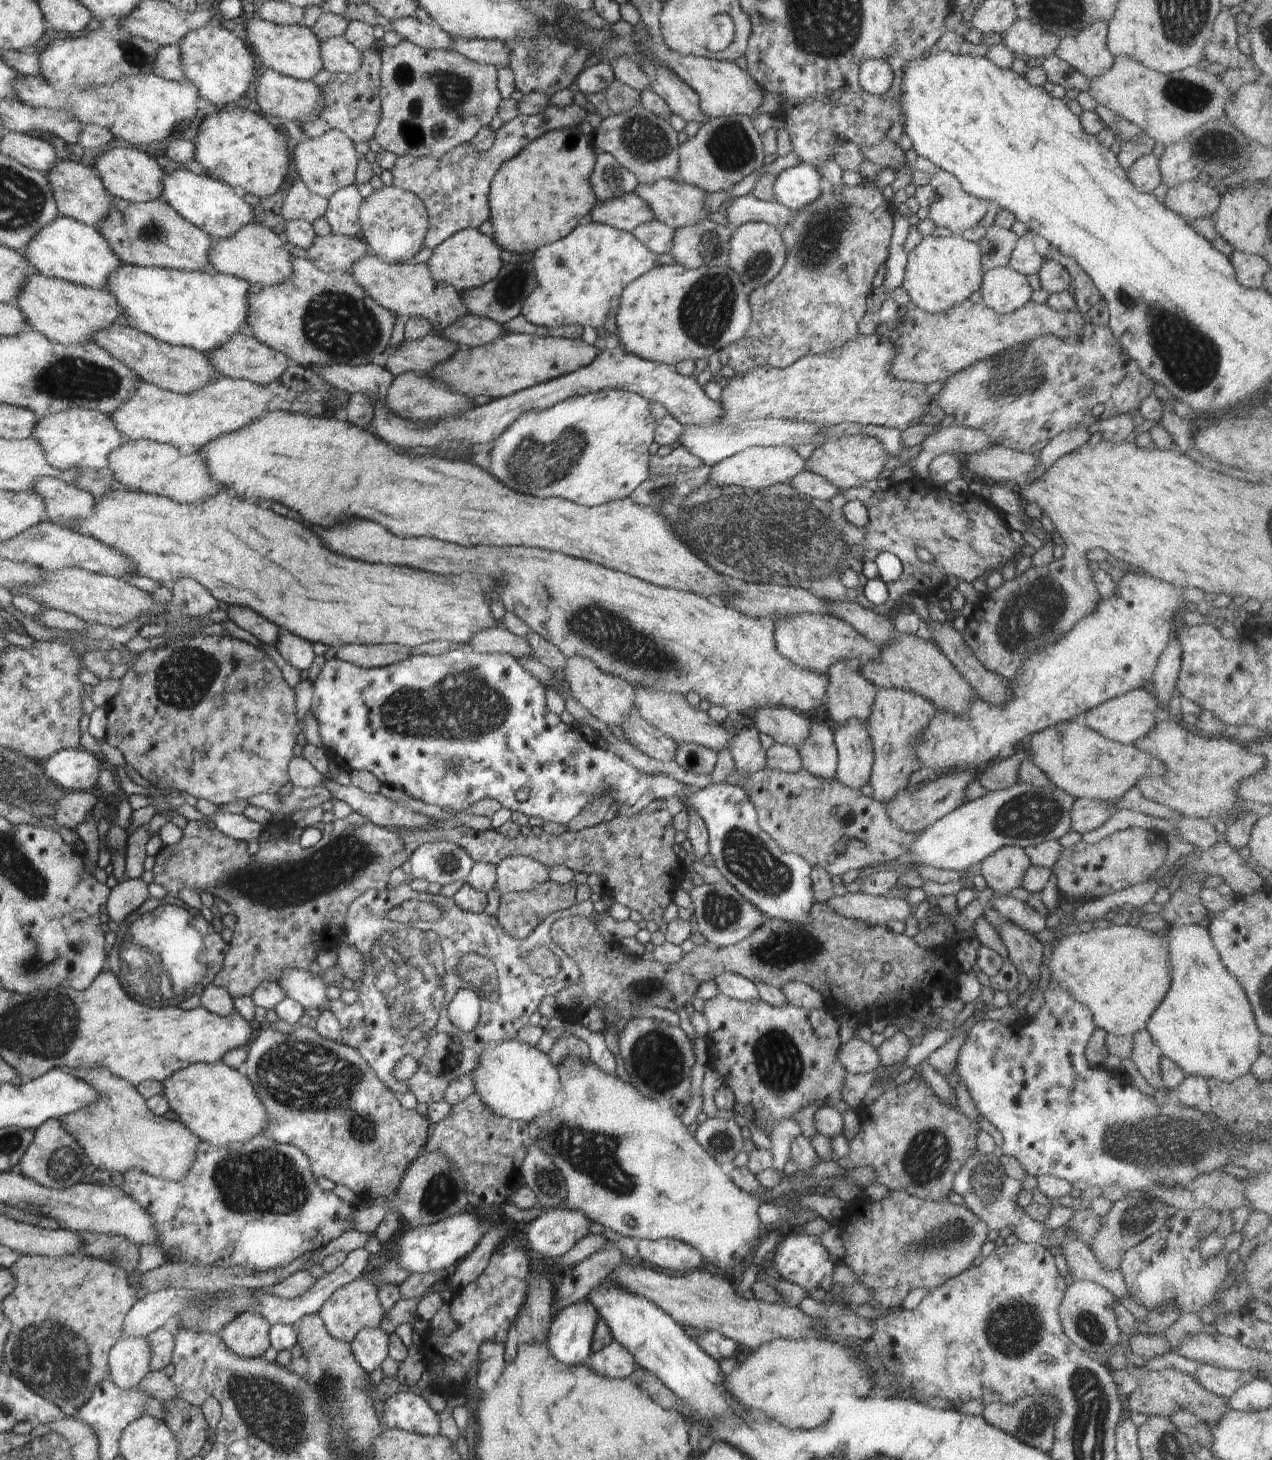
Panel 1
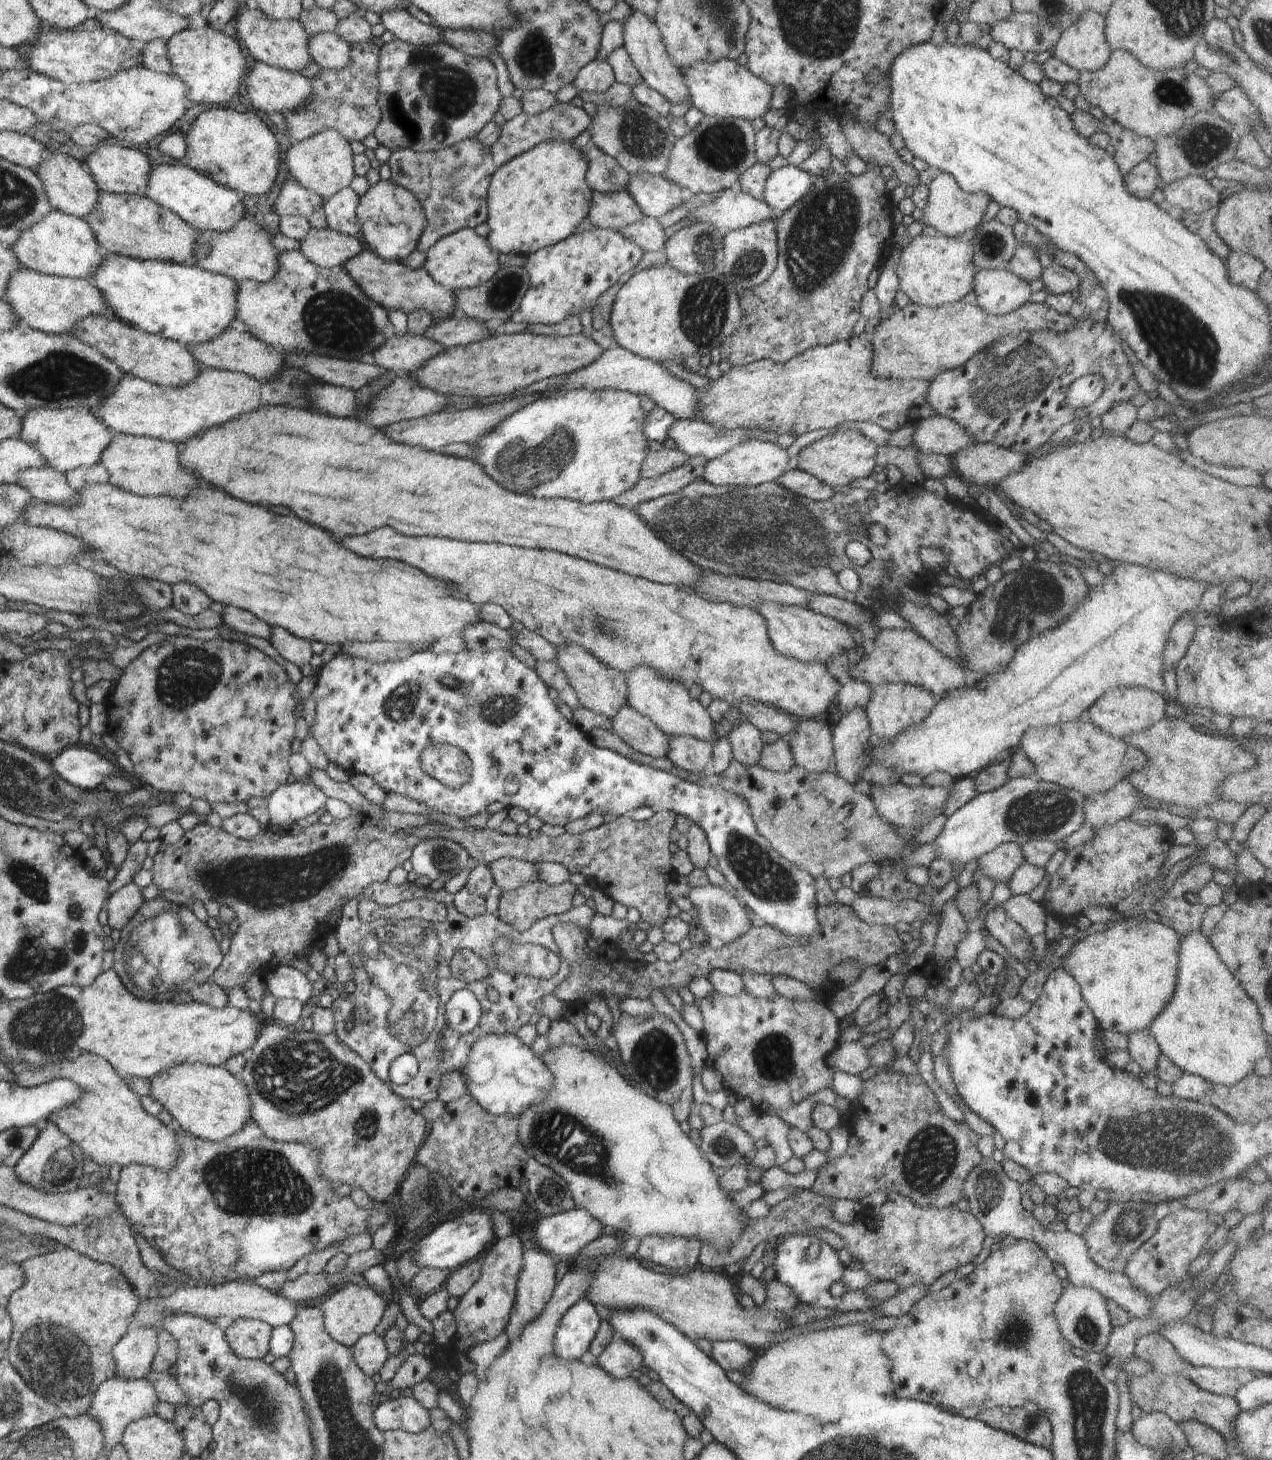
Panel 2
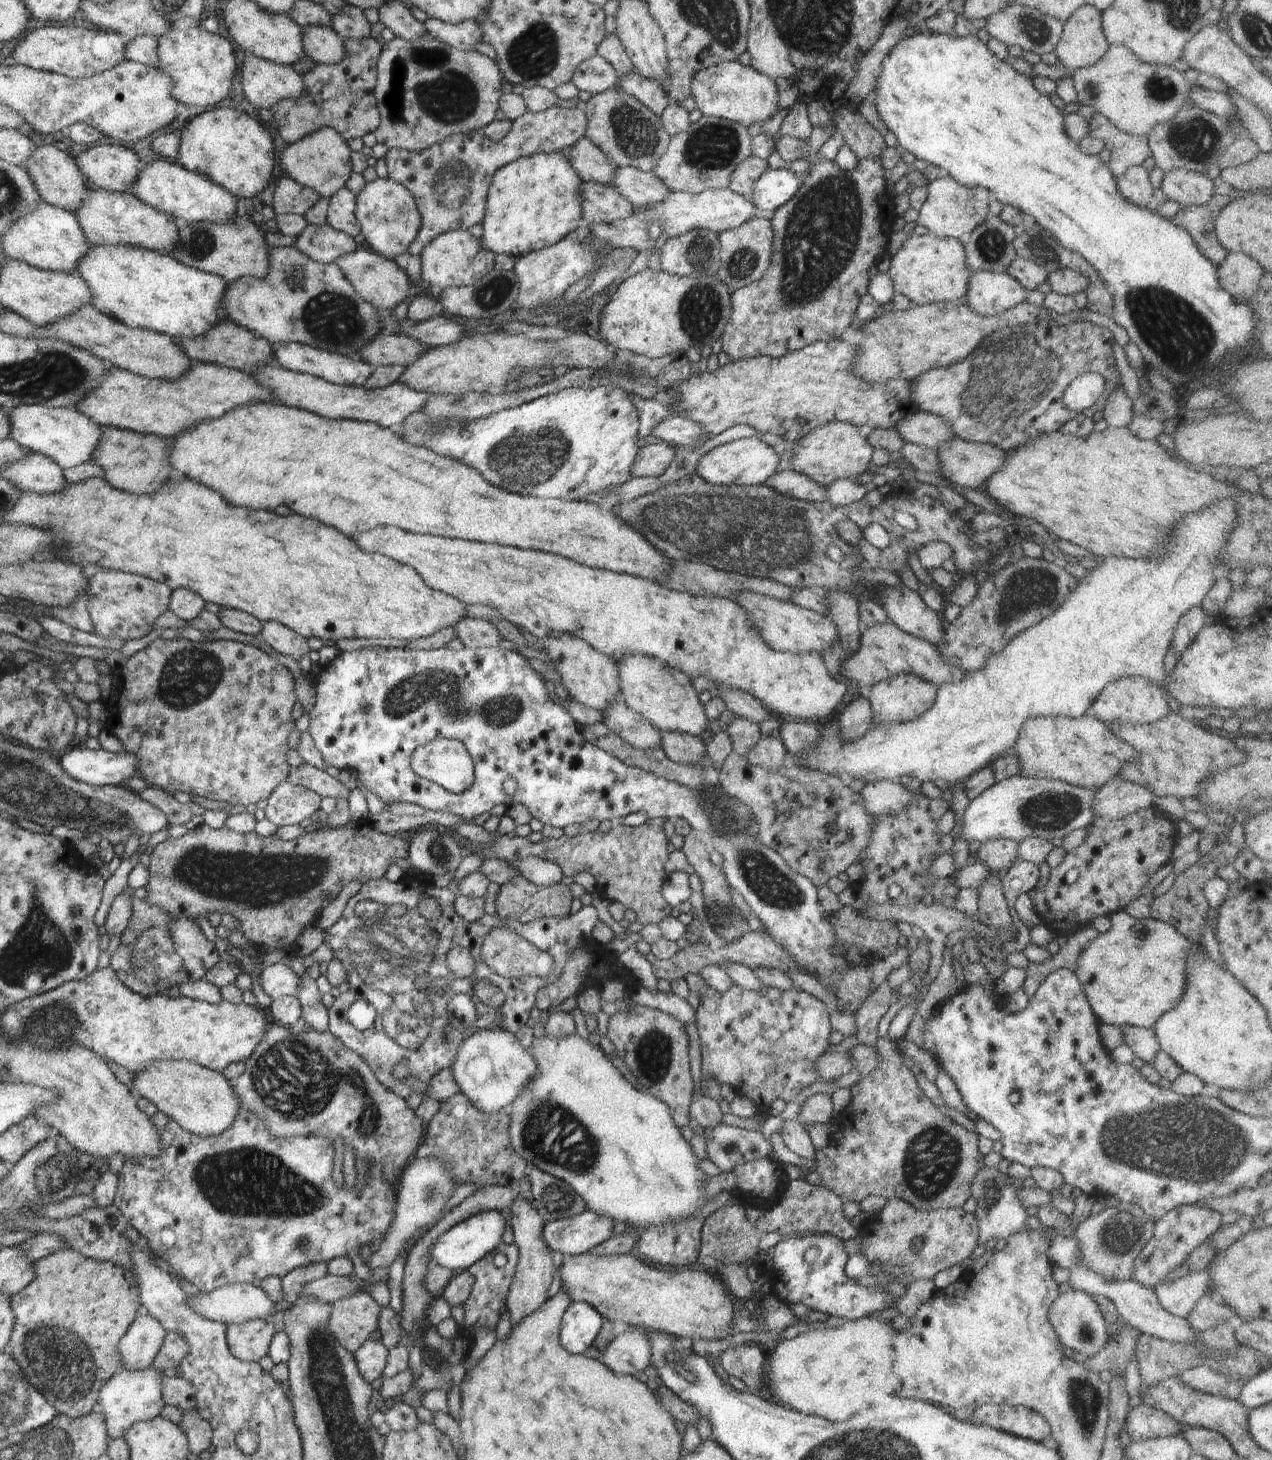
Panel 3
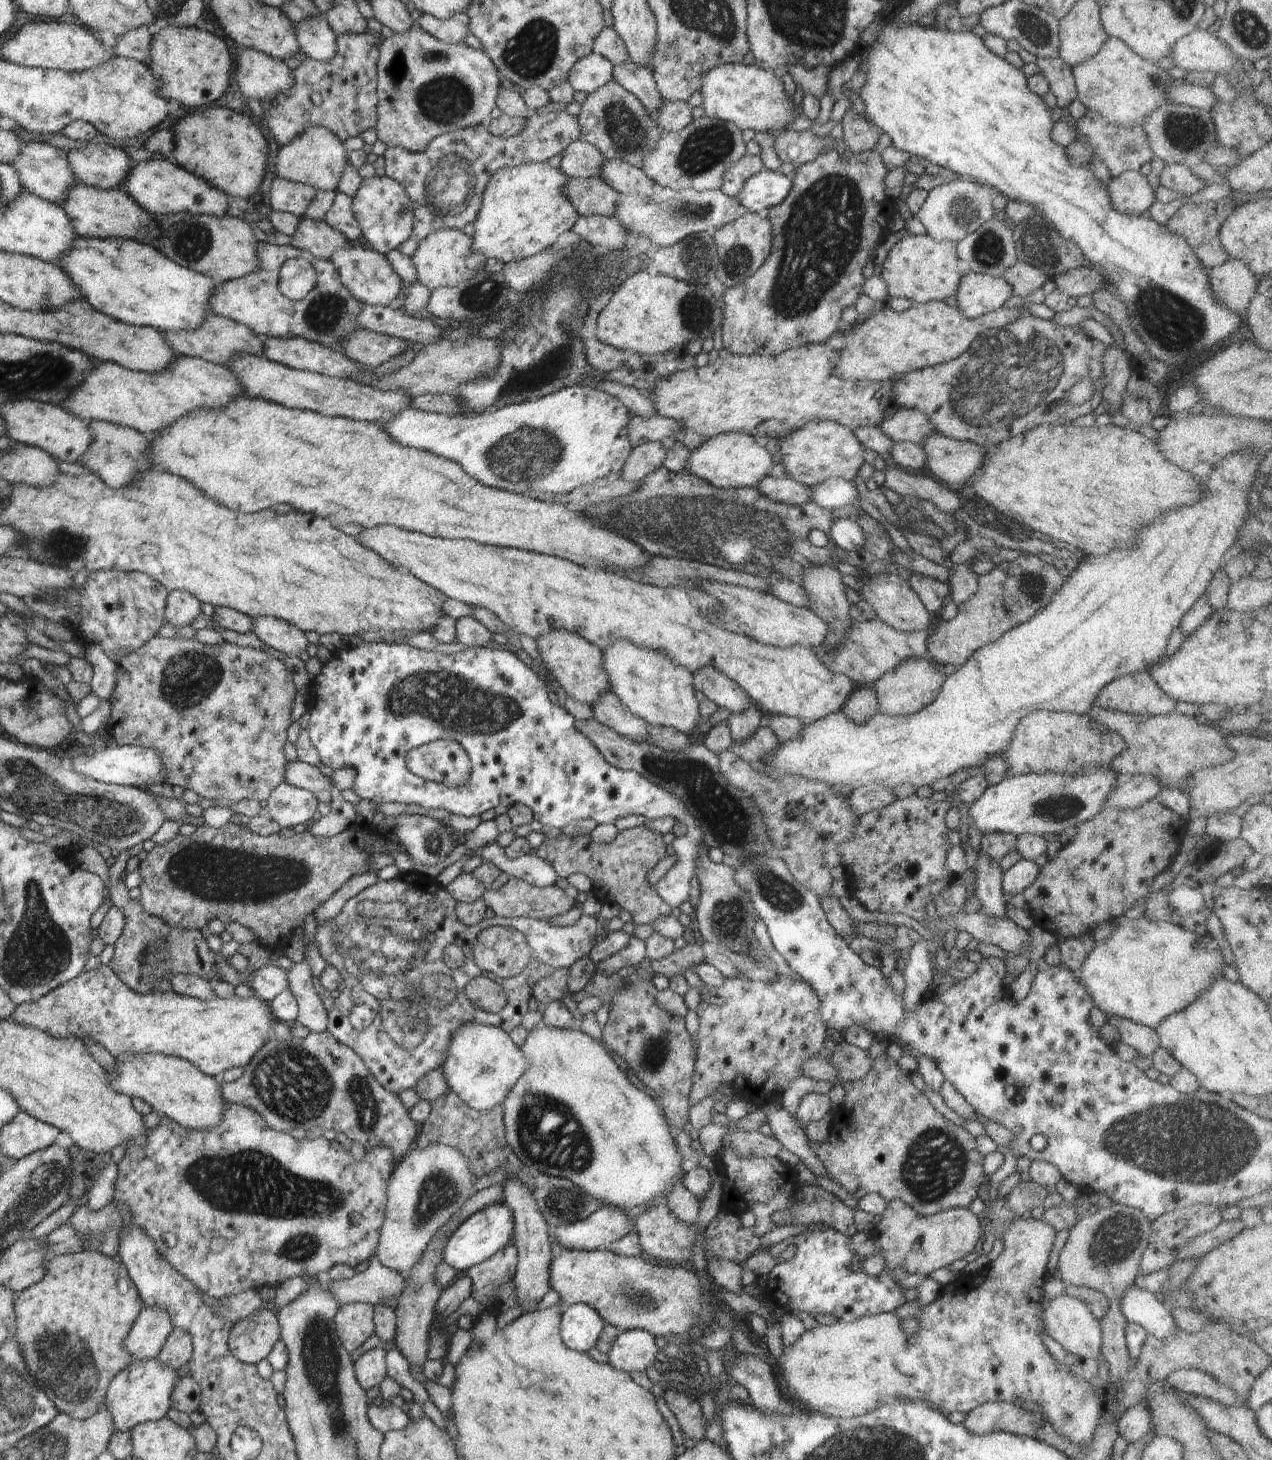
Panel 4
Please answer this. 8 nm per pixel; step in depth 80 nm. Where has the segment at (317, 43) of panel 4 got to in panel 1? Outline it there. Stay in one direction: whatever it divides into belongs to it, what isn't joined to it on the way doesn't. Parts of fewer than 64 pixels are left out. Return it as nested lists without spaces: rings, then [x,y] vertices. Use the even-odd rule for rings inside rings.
[[[342,35],[322,41],[319,46],[323,68],[332,73],[353,73],[361,65],[361,52]]]

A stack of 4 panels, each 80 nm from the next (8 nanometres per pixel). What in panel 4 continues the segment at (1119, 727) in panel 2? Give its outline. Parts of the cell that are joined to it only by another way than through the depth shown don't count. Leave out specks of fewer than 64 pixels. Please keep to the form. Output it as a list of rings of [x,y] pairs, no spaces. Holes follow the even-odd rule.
[[[1146,671],[1124,675],[1106,683],[1098,696],[1098,704],[1105,709],[1146,716],[1176,712],[1176,701]]]

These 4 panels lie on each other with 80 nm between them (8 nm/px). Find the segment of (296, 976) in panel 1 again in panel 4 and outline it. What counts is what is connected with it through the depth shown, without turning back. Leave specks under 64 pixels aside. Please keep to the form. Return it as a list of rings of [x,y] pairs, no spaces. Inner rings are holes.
[[[270,962],[256,970],[251,981],[247,980],[246,983],[267,1004],[281,992],[289,990],[288,979],[284,970],[275,967]]]

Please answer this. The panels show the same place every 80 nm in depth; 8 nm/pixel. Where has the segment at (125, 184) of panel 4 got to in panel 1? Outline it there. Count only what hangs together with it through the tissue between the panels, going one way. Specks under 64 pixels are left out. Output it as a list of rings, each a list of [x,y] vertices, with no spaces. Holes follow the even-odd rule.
[[[182,167],[167,173],[163,170],[161,185],[162,201],[168,203],[190,224],[204,230],[212,238],[228,239],[245,224],[255,221],[252,208],[244,201],[242,192],[207,174],[195,174]]]

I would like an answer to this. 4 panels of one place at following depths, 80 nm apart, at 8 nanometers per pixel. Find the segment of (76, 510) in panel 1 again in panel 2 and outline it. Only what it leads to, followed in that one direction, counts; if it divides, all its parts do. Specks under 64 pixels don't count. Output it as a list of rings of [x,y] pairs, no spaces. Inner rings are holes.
[[[50,465],[18,471],[16,480],[18,485],[25,488],[38,501],[68,506],[79,503],[78,490],[73,490],[68,485],[64,473],[58,472]]]

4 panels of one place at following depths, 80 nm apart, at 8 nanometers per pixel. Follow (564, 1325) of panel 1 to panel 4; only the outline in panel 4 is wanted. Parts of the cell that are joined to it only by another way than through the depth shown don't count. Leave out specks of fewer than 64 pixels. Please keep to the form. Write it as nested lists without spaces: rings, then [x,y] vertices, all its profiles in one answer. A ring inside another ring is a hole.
[[[576,1303],[561,1314],[560,1337],[572,1350],[587,1353],[602,1334],[605,1322],[588,1305]]]

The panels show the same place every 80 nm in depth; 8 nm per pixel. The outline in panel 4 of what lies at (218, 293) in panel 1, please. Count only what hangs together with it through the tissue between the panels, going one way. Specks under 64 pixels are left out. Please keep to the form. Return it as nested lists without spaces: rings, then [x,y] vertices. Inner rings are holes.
[[[78,237],[71,250],[60,253],[60,268],[68,275],[92,308],[120,322],[137,327],[152,327],[159,331],[194,330],[210,313],[208,301],[214,287],[213,279],[202,273],[182,268],[166,258],[151,244],[145,245],[136,239],[93,239]]]

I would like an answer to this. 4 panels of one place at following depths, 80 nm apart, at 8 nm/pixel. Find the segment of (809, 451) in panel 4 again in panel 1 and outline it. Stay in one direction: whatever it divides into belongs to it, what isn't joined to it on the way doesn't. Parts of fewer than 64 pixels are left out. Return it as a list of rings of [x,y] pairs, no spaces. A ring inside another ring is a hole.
[[[844,435],[841,438],[828,439],[816,447],[806,460],[805,470],[824,477],[839,490],[860,487],[867,480],[874,480],[884,471],[884,464],[890,455],[882,443],[868,435]]]

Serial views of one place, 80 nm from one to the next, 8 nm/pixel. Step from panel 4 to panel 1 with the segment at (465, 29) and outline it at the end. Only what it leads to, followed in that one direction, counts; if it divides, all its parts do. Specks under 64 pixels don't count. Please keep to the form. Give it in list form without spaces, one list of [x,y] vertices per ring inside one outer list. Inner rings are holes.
[[[451,36],[451,39],[453,49],[468,60],[496,68],[509,67],[509,50],[499,40],[465,39],[458,36]]]

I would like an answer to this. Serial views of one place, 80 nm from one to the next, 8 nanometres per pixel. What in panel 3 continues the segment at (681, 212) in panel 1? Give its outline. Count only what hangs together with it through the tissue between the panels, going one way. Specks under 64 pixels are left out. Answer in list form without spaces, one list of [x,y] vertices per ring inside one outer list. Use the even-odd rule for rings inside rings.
[[[616,166],[610,186],[614,187],[628,202],[638,208],[660,202],[669,188],[657,176],[636,167]]]

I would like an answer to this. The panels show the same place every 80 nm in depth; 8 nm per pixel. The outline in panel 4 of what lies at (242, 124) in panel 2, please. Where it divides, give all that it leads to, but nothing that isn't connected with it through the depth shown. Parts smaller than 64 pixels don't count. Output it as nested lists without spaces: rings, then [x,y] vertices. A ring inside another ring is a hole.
[[[202,107],[176,120],[171,130],[174,158],[182,168],[208,182],[230,200],[257,194],[266,170],[268,142],[249,116],[232,112],[230,108]]]

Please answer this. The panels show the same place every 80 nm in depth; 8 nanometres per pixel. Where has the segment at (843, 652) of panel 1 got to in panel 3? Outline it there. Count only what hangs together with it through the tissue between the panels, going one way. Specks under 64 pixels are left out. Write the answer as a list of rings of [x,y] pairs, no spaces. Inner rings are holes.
[[[738,591],[733,601],[744,609],[749,624],[757,629],[766,644],[775,651],[797,655],[812,651],[822,654],[824,649],[831,647],[834,639],[839,639],[839,633],[830,618],[802,608],[789,600],[783,601],[750,591]]]

